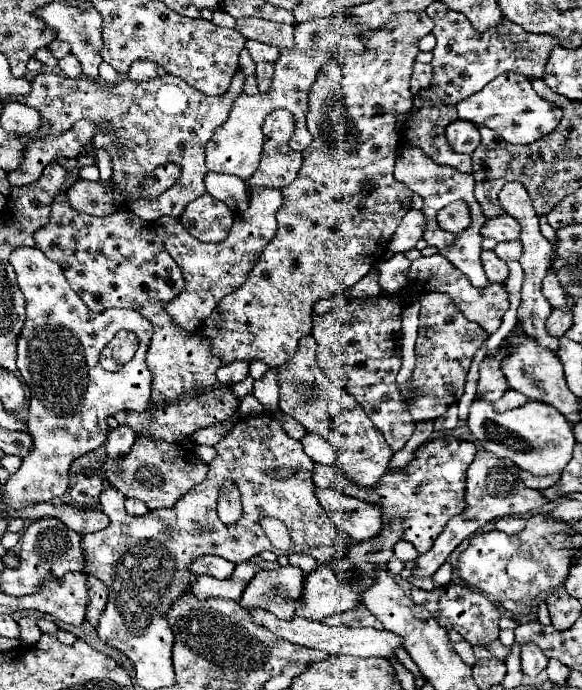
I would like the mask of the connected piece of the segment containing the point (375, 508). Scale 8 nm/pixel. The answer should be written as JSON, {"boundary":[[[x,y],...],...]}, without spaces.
{"boundary":[[[319,490],[317,498],[325,512],[331,516],[337,528],[345,530],[355,540],[369,540],[375,536],[381,528],[381,508],[379,504],[371,504],[365,500],[357,500],[351,496],[345,496],[337,490]]]}

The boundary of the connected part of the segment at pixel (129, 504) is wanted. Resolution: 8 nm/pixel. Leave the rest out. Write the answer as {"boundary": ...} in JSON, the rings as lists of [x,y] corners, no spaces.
{"boundary":[[[127,498],[125,500],[125,510],[131,514],[131,516],[143,516],[145,512],[149,512],[145,508],[145,504],[141,500],[135,500],[135,498]]]}

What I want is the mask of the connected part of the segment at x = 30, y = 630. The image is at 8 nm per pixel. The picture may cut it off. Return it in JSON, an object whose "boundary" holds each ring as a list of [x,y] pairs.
{"boundary":[[[21,618],[19,620],[19,626],[21,626],[21,642],[25,642],[25,644],[35,644],[37,640],[39,640],[39,636],[41,636],[41,630],[39,630],[39,626],[37,626],[37,622],[33,620],[33,618]]]}

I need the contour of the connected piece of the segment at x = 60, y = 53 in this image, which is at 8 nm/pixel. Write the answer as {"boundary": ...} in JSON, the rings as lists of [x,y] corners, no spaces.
{"boundary":[[[53,40],[53,42],[49,44],[49,50],[51,50],[51,54],[53,54],[57,60],[61,60],[63,56],[67,56],[67,54],[71,52],[71,46],[69,46],[67,42],[61,42],[61,40]]]}

